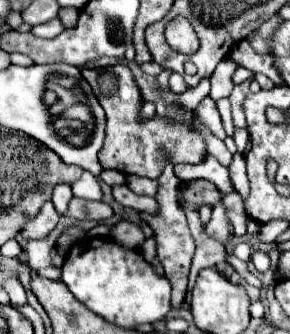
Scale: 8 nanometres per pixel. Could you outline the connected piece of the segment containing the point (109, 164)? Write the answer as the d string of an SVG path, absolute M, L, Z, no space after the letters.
M118 63L116 67L106 67L106 69L86 69L84 67L82 75L90 83L108 119L104 147L100 149L100 155L98 155L102 169L116 169L126 175L158 179L166 165L166 157L172 163L192 163L192 165L204 159L206 143L194 127L188 129L176 123L172 123L172 127L160 127L158 117L146 123L138 119L142 95L140 95L140 87L136 85L134 75L128 65Z

